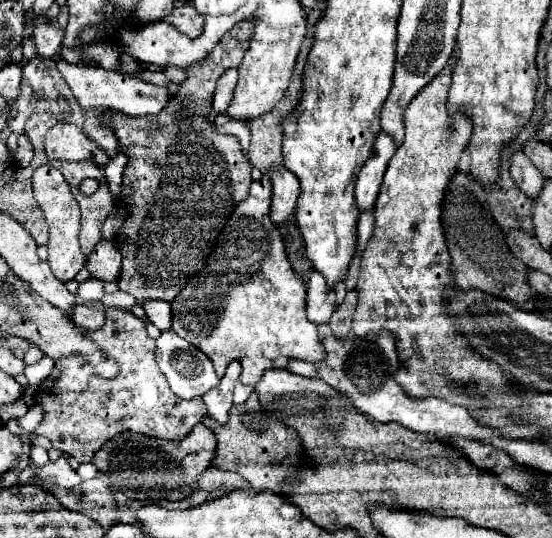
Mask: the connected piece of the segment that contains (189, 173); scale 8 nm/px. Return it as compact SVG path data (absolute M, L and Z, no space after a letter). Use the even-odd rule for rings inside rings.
M245 19L227 31L203 61L193 63L185 69L185 81L179 85L177 93L167 101L161 113L143 117L131 117L119 111L109 113L109 123L119 139L121 153L131 159L123 171L119 203L125 205L127 215L113 239L123 255L123 267L117 285L121 291L131 293L139 305L147 299L175 299L179 289L205 265L205 259L235 205L249 195L251 163L243 153L239 139L215 131L215 123L209 113L213 111L213 91L217 77L225 69L239 65L243 51L247 51L251 43L253 31L255 19ZM139 227L143 227L143 251L131 251L131 235L135 235Z

